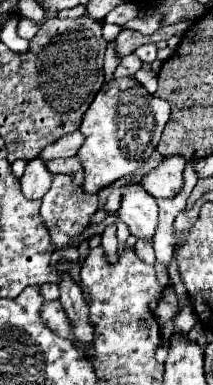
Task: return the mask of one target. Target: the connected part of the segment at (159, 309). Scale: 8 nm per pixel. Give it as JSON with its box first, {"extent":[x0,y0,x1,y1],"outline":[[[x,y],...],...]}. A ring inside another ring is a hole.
{"extent":[154,284,180,326],"outline":[[[168,284],[168,286],[164,288],[162,300],[158,302],[158,306],[156,306],[156,310],[154,310],[154,316],[156,316],[158,324],[164,326],[168,320],[172,320],[174,314],[178,312],[178,306],[180,306],[180,302],[178,302],[178,292],[174,290],[172,284]]]}

